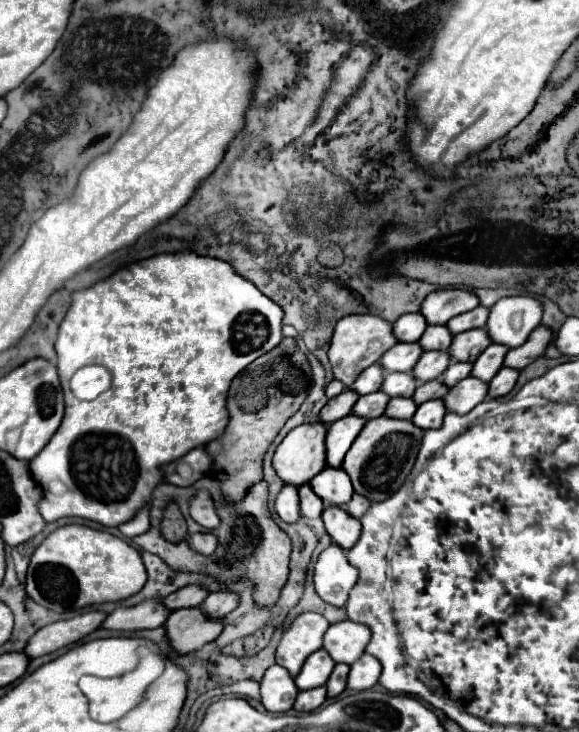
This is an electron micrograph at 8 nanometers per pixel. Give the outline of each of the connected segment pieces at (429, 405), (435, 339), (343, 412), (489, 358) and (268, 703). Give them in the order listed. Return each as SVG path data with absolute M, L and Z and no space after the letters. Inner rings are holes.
M430 400L430 402L424 402L422 406L418 406L418 410L414 414L414 424L418 424L424 430L440 428L444 414L446 414L444 402L442 400Z
M432 324L426 328L426 332L422 334L422 338L418 340L422 344L424 350L448 350L452 344L452 334L448 330L448 326L440 326L440 324Z
M346 388L338 398L328 400L328 404L326 404L326 406L322 408L322 412L320 412L320 420L322 420L324 424L332 424L332 422L348 416L350 410L352 410L352 406L354 406L354 402L356 402L358 398L360 398L360 396L358 396L356 392L352 392L350 388Z
M490 344L490 348L486 348L486 352L482 352L482 356L478 356L478 360L474 362L474 370L472 376L490 382L498 370L504 364L504 356L508 352L508 346L504 344Z
M274 664L266 670L264 678L260 680L260 694L262 694L262 704L268 712L282 714L294 706L298 688L296 688L290 672L286 672L286 668Z

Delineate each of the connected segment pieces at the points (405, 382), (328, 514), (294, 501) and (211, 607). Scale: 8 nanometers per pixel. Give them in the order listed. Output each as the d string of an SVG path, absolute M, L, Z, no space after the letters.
M392 372L384 378L382 384L382 390L386 390L386 394L392 398L396 396L410 398L416 388L418 388L418 380L410 372Z
M334 504L326 506L322 512L322 520L324 520L328 534L340 548L348 550L356 544L360 536L360 520L348 514L344 508L334 506Z
M286 484L282 488L282 492L276 498L274 504L278 516L284 522L296 522L300 518L300 496L298 496L298 486L294 484Z
M220 590L220 592L212 592L204 604L202 604L202 610L208 614L208 616L214 616L214 618L222 618L226 614L230 614L232 610L236 610L240 604L240 598L236 592L230 592L230 590Z

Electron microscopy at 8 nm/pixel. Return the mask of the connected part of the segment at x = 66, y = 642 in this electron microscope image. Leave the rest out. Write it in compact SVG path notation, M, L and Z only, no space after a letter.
M92 610L92 612L84 612L80 616L74 616L70 620L60 620L50 626L44 626L30 638L24 652L30 658L38 658L38 656L50 654L54 650L60 650L64 646L70 646L70 644L82 640L84 636L88 636L90 632L94 632L96 628L100 628L104 618L106 618L104 612Z

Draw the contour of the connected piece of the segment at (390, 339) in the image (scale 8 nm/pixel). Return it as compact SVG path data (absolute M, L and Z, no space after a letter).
M352 314L352 316L344 316L342 320L338 320L336 328L334 328L334 336L330 342L330 350L328 350L328 358L334 370L334 378L342 380L346 386L352 386L354 380L360 376L360 372L366 366L372 366L374 362L378 362L386 350L390 350L396 344L396 336L392 330L392 324L386 322L380 316L374 314Z

